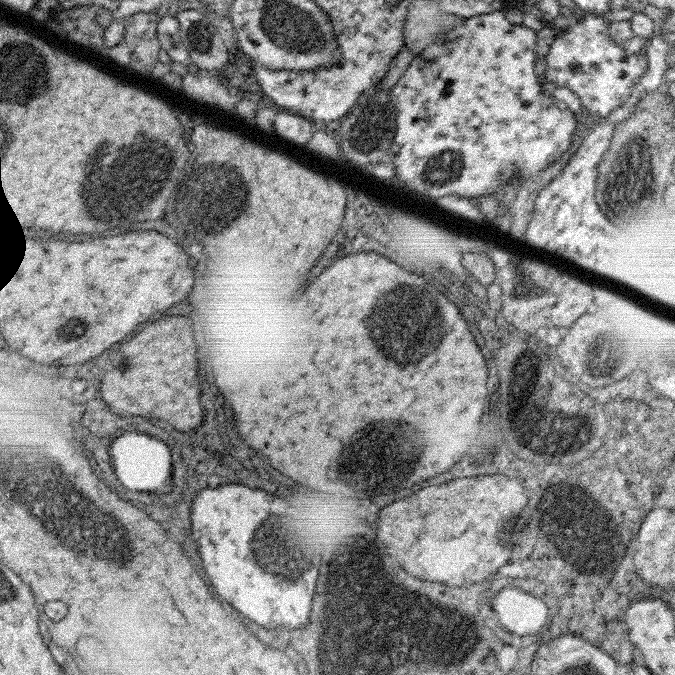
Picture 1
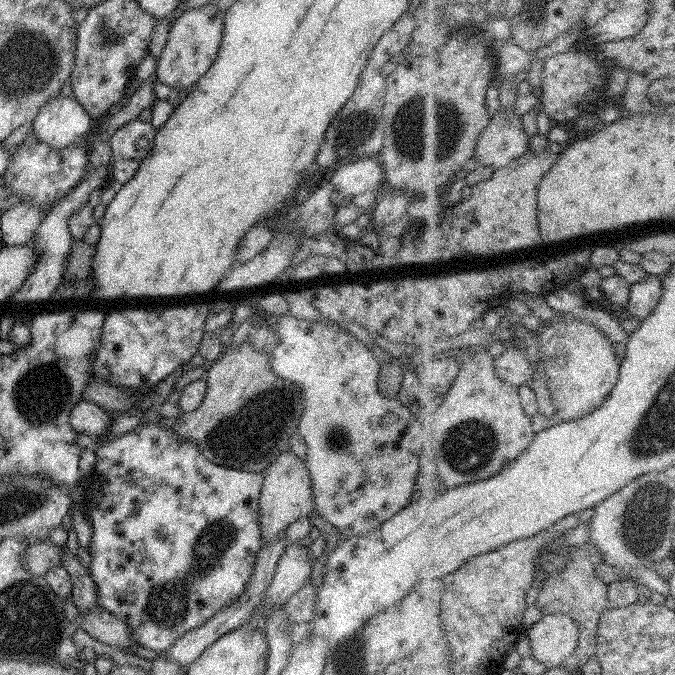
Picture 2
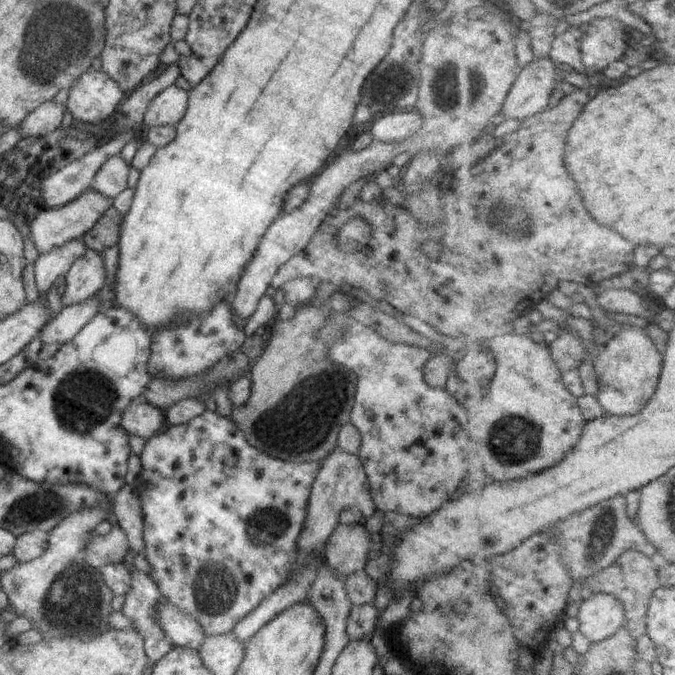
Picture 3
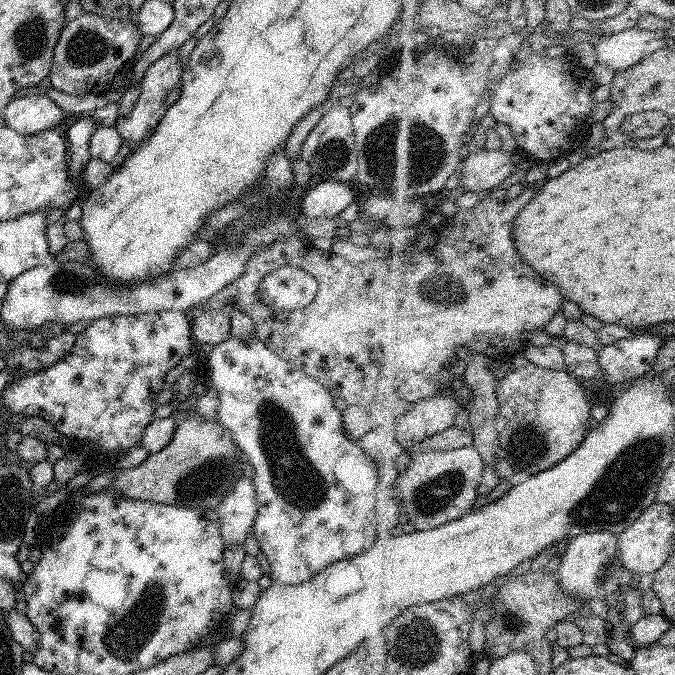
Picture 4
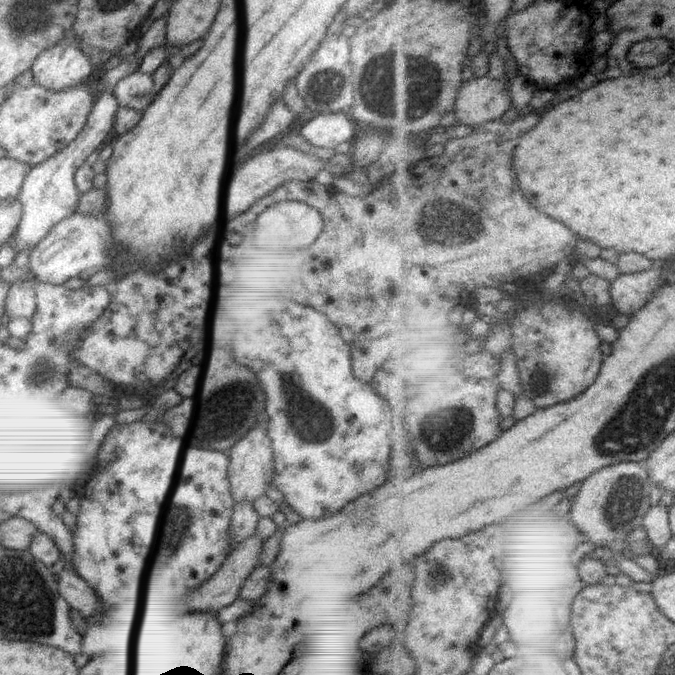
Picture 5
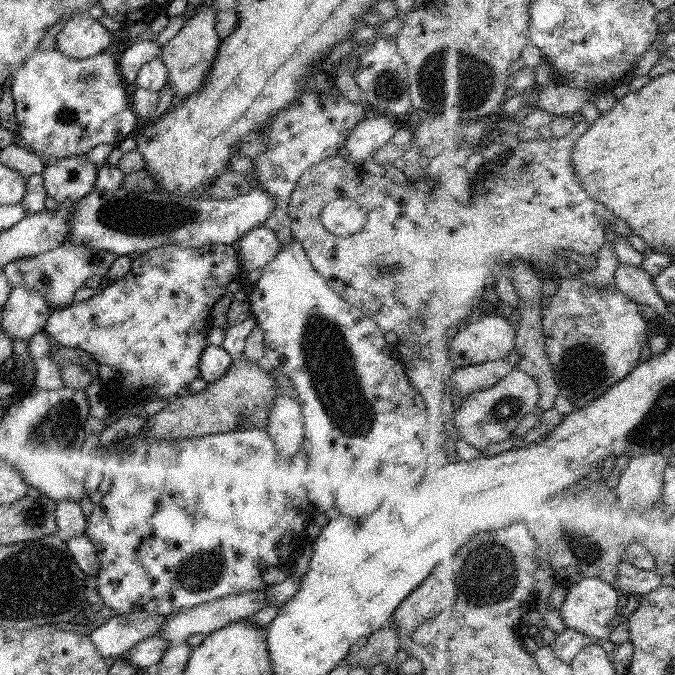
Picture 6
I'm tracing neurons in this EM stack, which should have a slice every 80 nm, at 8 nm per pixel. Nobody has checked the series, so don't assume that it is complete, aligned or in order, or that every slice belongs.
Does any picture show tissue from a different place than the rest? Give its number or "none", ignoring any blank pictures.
1

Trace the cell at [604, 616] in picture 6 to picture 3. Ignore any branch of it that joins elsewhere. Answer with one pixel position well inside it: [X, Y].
[602, 615]

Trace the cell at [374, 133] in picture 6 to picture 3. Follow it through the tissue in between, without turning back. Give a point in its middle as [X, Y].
[398, 125]

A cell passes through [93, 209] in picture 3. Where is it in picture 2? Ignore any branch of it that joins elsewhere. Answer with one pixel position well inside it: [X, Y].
[11, 266]

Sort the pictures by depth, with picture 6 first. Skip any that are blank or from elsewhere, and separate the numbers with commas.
6, 4, 5, 2, 3

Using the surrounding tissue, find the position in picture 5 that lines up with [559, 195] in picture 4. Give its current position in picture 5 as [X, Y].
[567, 124]

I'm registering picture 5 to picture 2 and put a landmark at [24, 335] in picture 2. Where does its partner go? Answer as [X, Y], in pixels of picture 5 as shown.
[22, 324]

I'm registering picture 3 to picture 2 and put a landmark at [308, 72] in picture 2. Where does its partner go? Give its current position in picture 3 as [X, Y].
[339, 34]

